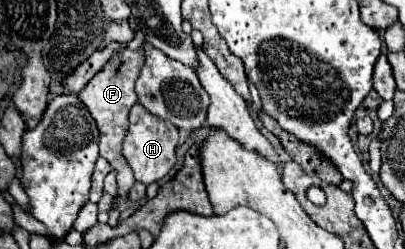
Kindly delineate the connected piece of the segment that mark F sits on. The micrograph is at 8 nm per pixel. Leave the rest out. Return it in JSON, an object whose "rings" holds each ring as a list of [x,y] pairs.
{"rings":[[[123,48],[119,52],[113,52],[113,56],[109,58],[109,62],[79,92],[79,100],[87,106],[89,114],[97,122],[97,128],[99,128],[99,134],[101,134],[101,138],[99,138],[101,156],[117,172],[117,188],[119,188],[117,192],[123,198],[129,194],[129,188],[135,184],[135,178],[133,178],[131,166],[127,164],[127,160],[121,154],[121,144],[123,144],[123,138],[127,134],[127,116],[129,116],[129,110],[137,102],[135,82],[139,76],[139,72],[141,72],[141,68],[143,68],[143,64],[145,64],[145,52],[143,52],[143,48],[139,48],[139,50]]]}

